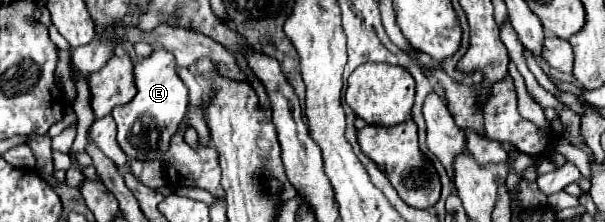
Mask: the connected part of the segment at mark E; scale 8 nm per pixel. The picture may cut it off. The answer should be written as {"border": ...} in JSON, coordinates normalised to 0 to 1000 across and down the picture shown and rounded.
{"border":[[[255,225],[245,261],[221,297],[221,369],[228,423],[221,459],[188,486],[185,523],[195,559],[195,649],[218,721],[258,721],[261,685],[274,685],[284,613],[298,577],[311,495],[311,396],[288,315],[288,252],[274,225]]]}

